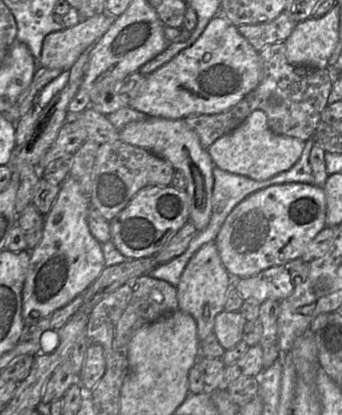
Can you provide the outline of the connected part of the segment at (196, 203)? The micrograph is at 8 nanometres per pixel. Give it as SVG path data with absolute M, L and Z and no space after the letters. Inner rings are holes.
M150 117L143 121L132 121L120 131L120 139L153 152L169 162L175 171L184 174L189 197L189 221L195 225L198 232L204 230L210 222L212 213L214 164L208 150L201 146L198 135L188 126L185 119Z

